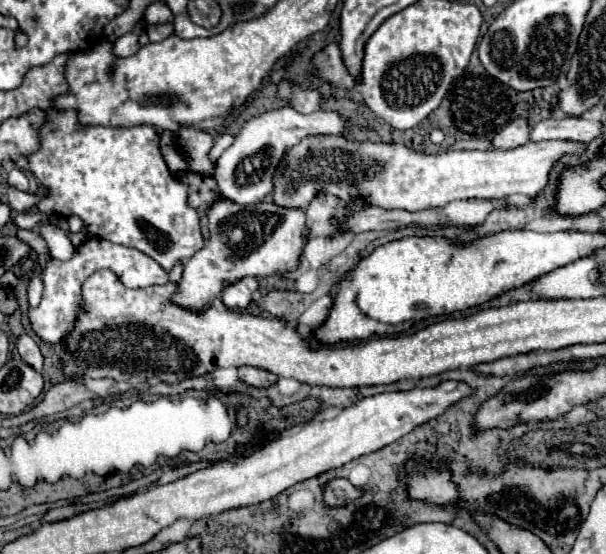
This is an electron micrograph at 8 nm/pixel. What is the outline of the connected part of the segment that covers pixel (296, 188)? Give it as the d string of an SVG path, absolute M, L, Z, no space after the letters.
M310 135L286 153L284 165L280 165L280 169L276 171L274 201L284 207L306 209L312 197L320 191L330 191L338 197L348 197L352 189L364 189L364 193L372 197L372 205L384 209L420 211L428 207L444 207L450 201L458 199L506 199L512 195L536 197L548 185L552 165L558 163L560 157L582 153L586 153L586 143L580 141L538 141L520 145L510 151L444 151L438 155L422 155L404 145L356 143L340 135Z

